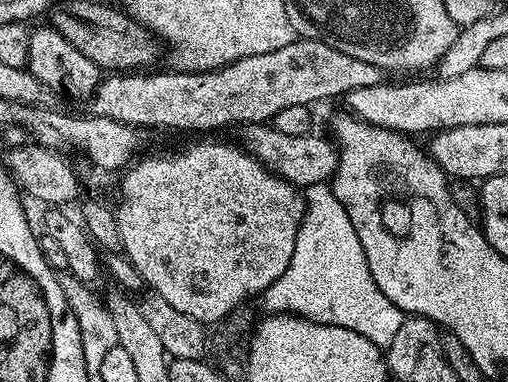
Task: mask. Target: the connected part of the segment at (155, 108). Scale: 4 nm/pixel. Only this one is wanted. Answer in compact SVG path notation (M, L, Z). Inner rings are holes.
M295 39L291 43L287 43L287 47L279 47L279 51L267 51L263 55L251 55L244 57L238 61L231 62L221 69L210 71L207 73L190 73L188 71L172 71L173 73L149 73L153 71L125 71L120 75L109 75L98 85L97 90L91 98L92 116L106 117L107 119L115 119L122 121L124 125L132 125L138 130L145 129L194 129L194 134L205 135L208 129L225 129L228 125L237 125L236 127L244 127L246 125L260 125L262 123L272 122L272 117L280 115L284 109L297 109L300 105L313 105L316 101L325 101L328 97L337 97L343 99L351 91L359 91L359 87L375 87L382 84L383 71L379 67L375 67L371 63L363 63L363 59L355 59L355 55L347 55L343 51L339 51L335 47L331 47L327 43L319 43L318 41L310 41L308 39Z

